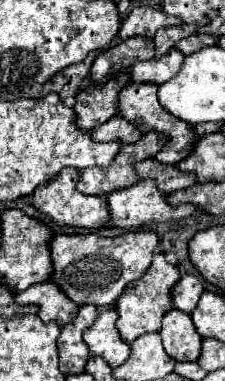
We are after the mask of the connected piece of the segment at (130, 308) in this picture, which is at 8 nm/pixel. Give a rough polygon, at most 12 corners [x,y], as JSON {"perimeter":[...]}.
{"perimeter":[[163,252],[117,300],[125,342],[157,332],[173,308],[177,266]]}

